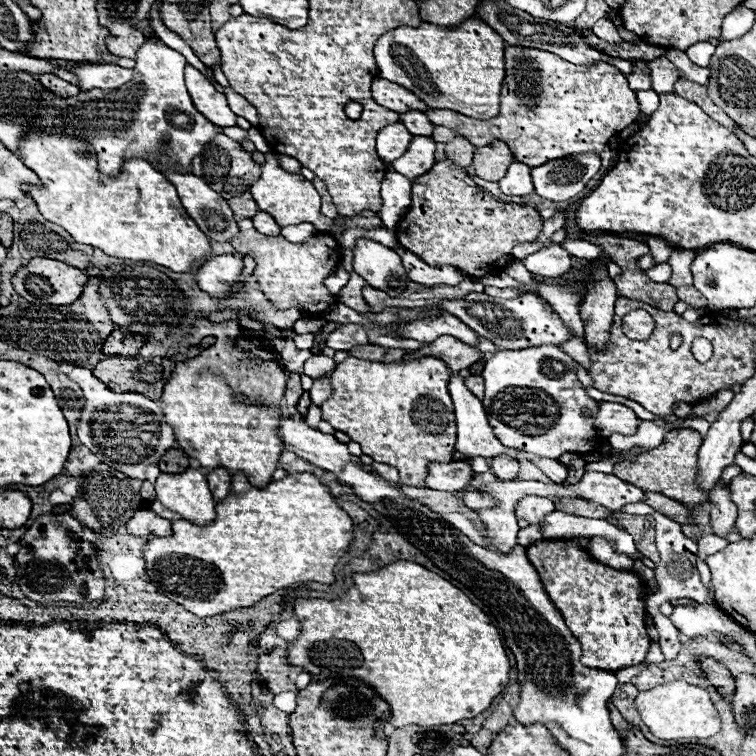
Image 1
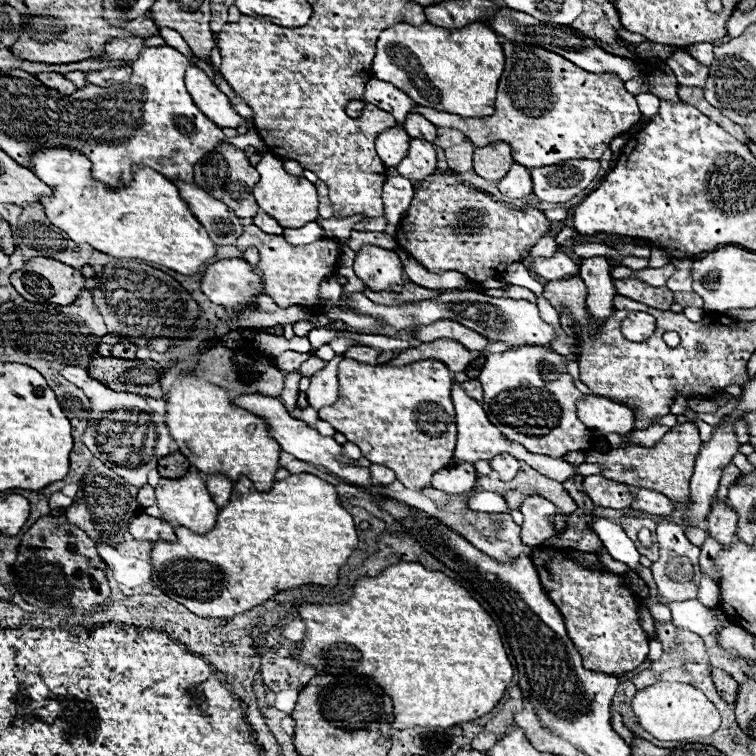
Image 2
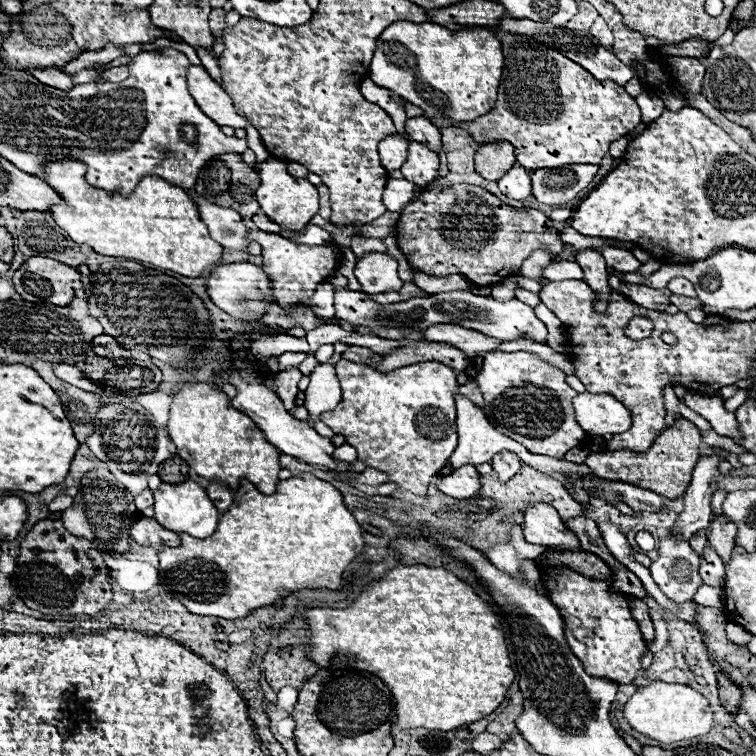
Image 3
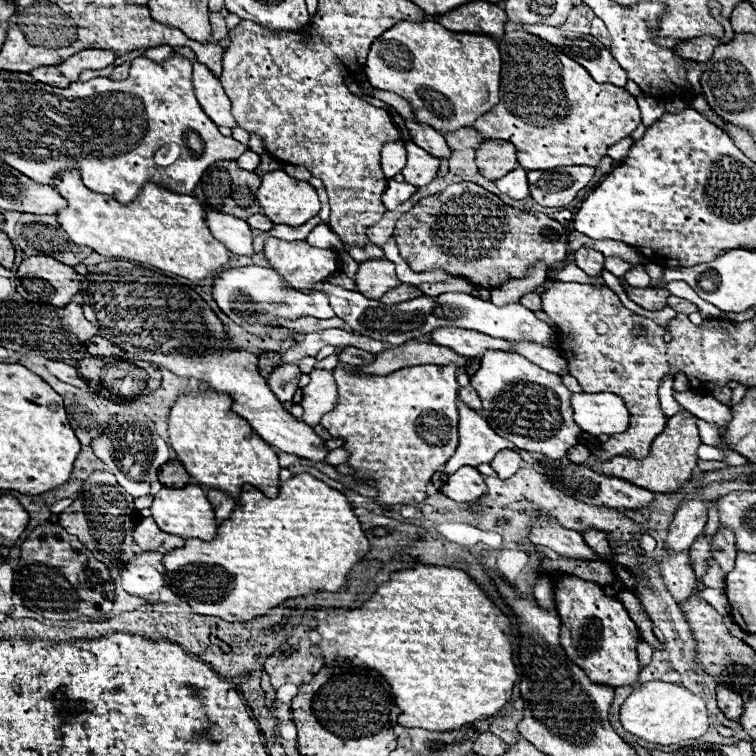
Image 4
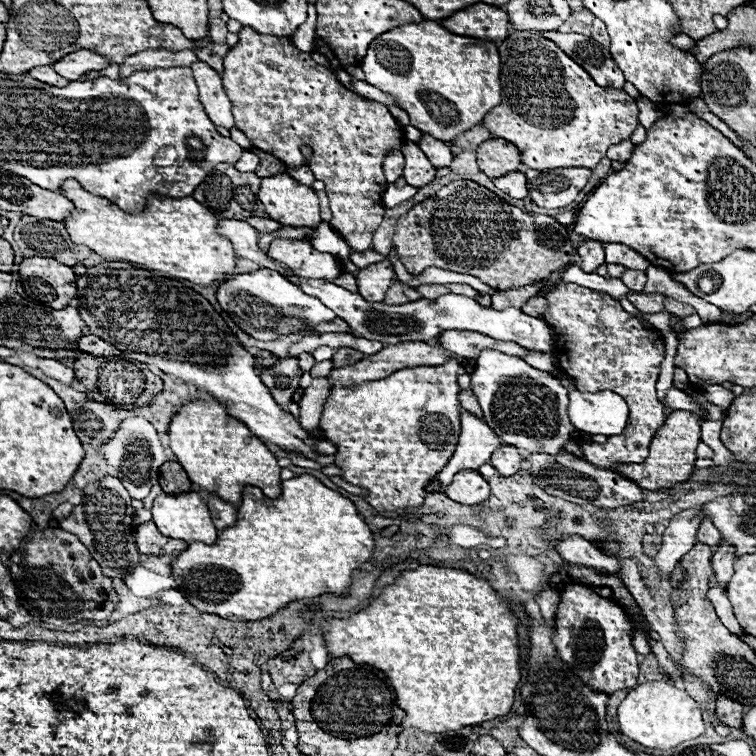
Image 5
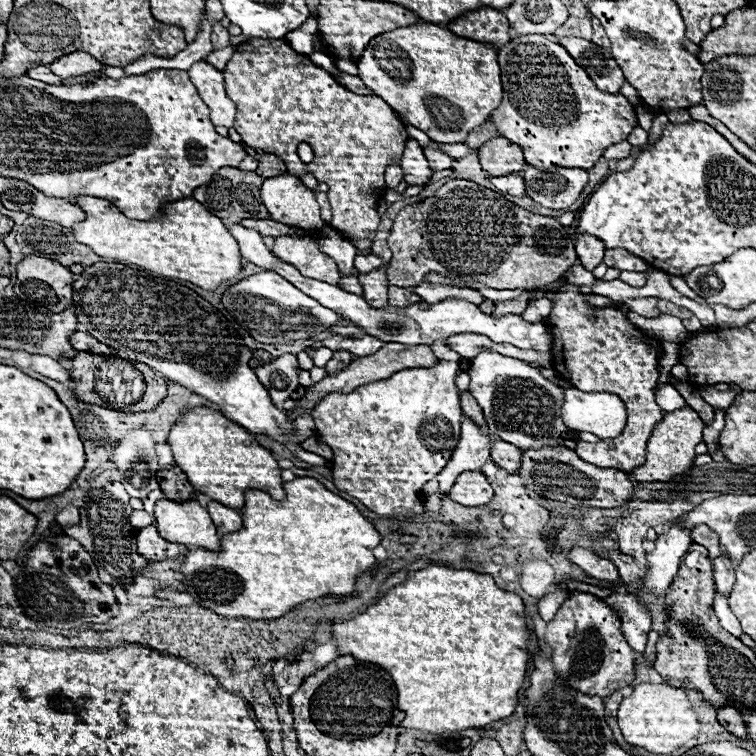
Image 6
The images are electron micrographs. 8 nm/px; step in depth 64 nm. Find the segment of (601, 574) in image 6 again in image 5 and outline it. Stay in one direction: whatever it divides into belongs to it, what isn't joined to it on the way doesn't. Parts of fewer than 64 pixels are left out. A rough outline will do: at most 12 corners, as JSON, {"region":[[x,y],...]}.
{"region":[[576,534],[554,548],[566,562],[618,573],[616,557]]}

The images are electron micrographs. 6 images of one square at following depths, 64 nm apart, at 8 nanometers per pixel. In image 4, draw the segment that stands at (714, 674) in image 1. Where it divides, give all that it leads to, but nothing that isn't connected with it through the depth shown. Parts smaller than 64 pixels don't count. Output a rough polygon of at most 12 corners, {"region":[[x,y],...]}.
{"region":[[718,684],[718,708],[740,718],[742,698],[738,692]]}

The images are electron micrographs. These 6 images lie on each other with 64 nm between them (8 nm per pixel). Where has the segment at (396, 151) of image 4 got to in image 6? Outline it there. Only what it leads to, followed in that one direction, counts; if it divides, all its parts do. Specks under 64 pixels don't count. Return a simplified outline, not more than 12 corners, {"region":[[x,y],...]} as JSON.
{"region":[[398,162],[386,166],[386,186],[396,188],[402,180]]}

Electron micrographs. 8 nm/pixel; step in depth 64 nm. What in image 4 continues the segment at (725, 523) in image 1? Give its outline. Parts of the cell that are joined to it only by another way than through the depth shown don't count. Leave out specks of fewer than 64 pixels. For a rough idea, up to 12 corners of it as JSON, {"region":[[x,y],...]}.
{"region":[[720,526],[712,536],[712,556],[724,574],[734,566],[734,532]]}

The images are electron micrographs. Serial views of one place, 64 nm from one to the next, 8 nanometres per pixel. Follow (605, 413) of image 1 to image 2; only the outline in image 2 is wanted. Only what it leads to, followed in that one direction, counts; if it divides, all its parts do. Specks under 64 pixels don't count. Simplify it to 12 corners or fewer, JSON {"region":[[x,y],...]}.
{"region":[[586,396],[578,416],[600,436],[630,434],[634,412],[608,398]]}

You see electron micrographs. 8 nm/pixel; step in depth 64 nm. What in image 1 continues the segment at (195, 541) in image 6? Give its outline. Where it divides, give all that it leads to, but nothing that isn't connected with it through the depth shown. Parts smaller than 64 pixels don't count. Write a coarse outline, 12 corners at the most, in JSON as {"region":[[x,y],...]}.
{"region":[[200,468],[160,474],[156,498],[194,524],[214,520]]}

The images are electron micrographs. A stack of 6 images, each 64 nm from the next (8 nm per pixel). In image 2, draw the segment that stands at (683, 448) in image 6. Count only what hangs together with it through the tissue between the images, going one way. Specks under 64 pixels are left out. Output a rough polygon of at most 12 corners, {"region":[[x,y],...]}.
{"region":[[692,422],[654,448],[590,451],[606,478],[690,502],[700,452]]}

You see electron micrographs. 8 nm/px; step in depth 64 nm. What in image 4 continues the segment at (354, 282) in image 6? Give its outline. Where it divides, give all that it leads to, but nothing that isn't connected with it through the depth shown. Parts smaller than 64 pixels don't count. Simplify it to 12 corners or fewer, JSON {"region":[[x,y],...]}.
{"region":[[343,272],[330,276],[326,281],[347,290],[355,290],[354,281]]}

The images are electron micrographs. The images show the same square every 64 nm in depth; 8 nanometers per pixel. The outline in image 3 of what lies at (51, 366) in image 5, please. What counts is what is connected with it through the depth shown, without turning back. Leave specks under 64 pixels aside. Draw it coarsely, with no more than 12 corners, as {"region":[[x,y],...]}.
{"region":[[56,364],[58,378],[86,390],[106,392],[90,382],[76,366]]}

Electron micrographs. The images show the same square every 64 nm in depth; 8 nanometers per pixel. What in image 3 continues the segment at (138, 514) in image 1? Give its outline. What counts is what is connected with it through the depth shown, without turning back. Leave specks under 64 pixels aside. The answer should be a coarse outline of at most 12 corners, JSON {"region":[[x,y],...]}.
{"region":[[142,516],[130,534],[144,546],[178,546],[176,532]]}

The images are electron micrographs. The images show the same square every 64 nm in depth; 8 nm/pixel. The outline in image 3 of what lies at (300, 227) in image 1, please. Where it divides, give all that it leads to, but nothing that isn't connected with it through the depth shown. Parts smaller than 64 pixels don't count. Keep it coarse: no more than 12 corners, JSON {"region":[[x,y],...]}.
{"region":[[314,224],[292,238],[296,244],[330,244],[332,236]]}

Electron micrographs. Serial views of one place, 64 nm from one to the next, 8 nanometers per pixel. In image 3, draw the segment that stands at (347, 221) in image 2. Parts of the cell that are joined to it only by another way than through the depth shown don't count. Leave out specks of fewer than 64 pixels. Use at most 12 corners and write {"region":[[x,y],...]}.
{"region":[[316,214],[309,224],[333,236],[338,246],[350,247],[353,225],[338,228]]}

